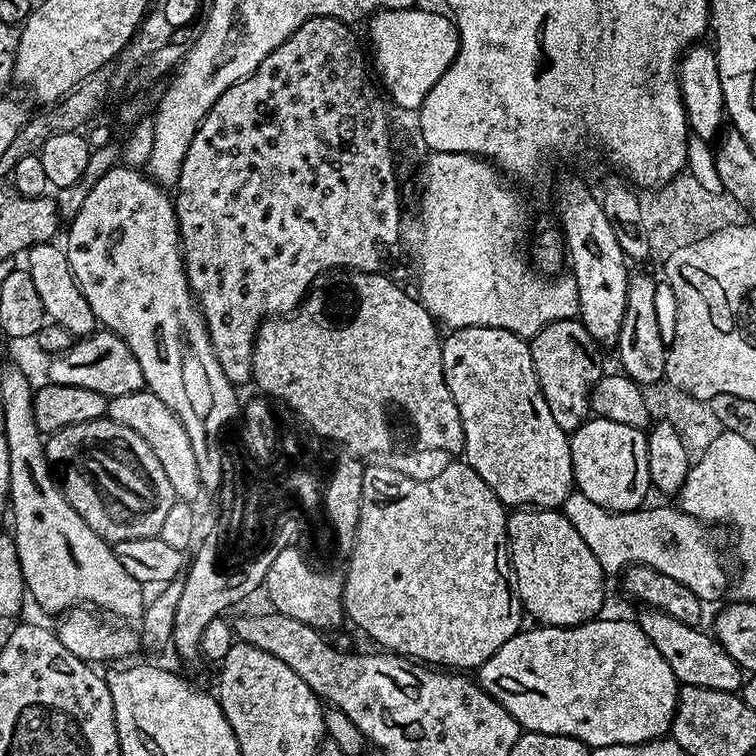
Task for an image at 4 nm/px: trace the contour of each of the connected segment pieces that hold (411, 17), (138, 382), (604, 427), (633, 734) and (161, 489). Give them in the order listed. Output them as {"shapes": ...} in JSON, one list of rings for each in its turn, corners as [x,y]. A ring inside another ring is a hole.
{"shapes":[[[[417,6],[378,12],[367,21],[372,56],[380,71],[379,83],[382,88],[384,83],[383,91],[388,91],[400,108],[419,110],[426,94],[434,90],[434,82],[438,82],[438,78],[442,78],[442,74],[446,74],[448,67],[456,61],[460,34],[455,23],[443,11],[440,12],[427,12],[423,6]]],[[[97,330],[90,336],[77,339],[66,351],[53,355],[48,364],[47,379],[53,384],[78,386],[86,390],[98,390],[106,397],[134,394],[145,387],[142,366],[130,350],[130,346],[115,332]]],[[[589,418],[583,426],[570,436],[572,455],[572,478],[575,487],[590,502],[598,502],[607,512],[633,512],[641,507],[650,493],[648,479],[648,438],[641,429],[622,426],[622,422],[610,422],[599,418]]],[[[597,618],[587,620],[584,624],[576,624],[572,628],[550,628],[547,626],[532,626],[527,630],[521,630],[515,636],[511,636],[485,664],[481,664],[478,669],[478,683],[480,687],[487,690],[511,716],[520,723],[521,729],[529,732],[541,732],[542,734],[558,734],[559,736],[569,736],[578,738],[589,749],[605,748],[615,744],[645,744],[651,740],[658,740],[667,737],[672,730],[672,719],[676,713],[676,693],[678,691],[678,681],[674,670],[658,654],[658,646],[646,638],[646,634],[640,629],[639,623],[632,620],[604,620]]],[[[107,418],[66,426],[45,439],[44,453],[53,473],[64,472],[64,477],[59,477],[58,483],[66,502],[70,502],[70,506],[84,519],[86,526],[94,530],[94,534],[109,542],[160,535],[166,513],[177,500],[176,491],[174,486],[170,486],[170,478],[166,478],[162,462],[154,458],[154,450],[150,450],[150,446],[146,446],[146,442],[142,442],[134,430]]]]}

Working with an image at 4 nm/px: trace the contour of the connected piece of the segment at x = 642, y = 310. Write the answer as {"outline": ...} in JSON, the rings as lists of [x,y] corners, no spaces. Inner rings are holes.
{"outline":[[[633,271],[628,277],[626,314],[622,314],[622,326],[614,345],[620,355],[623,375],[641,386],[658,384],[664,380],[666,370],[666,332],[660,329],[660,312],[656,309],[656,284],[644,272]]]}

